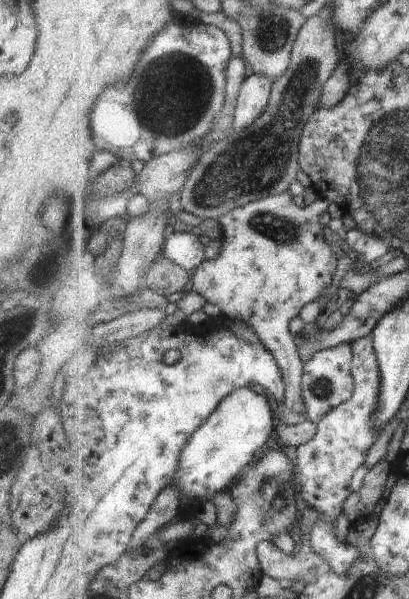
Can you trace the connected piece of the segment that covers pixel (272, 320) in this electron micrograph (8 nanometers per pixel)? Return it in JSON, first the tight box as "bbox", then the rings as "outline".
{"bbox":[190,192,338,424],"outline":[[[286,192],[283,194],[278,194],[277,196],[270,196],[267,198],[262,198],[261,200],[249,203],[246,206],[242,206],[232,210],[230,214],[223,215],[219,220],[222,222],[226,230],[226,239],[222,240],[222,251],[217,258],[213,260],[207,260],[195,271],[193,276],[190,289],[196,290],[198,293],[201,293],[209,302],[217,305],[228,317],[232,319],[240,319],[244,321],[248,326],[252,326],[256,331],[257,335],[260,337],[262,343],[276,356],[276,359],[279,361],[280,367],[283,369],[284,377],[287,385],[287,394],[285,395],[285,403],[280,405],[280,414],[282,415],[281,420],[284,424],[299,424],[311,419],[309,416],[309,407],[307,406],[307,401],[305,400],[304,390],[303,390],[303,375],[305,372],[305,364],[300,353],[301,343],[296,335],[292,334],[290,331],[290,323],[293,319],[296,319],[302,313],[302,307],[306,307],[308,303],[312,301],[318,301],[324,293],[327,293],[326,289],[332,285],[334,277],[336,277],[336,271],[338,271],[338,257],[336,253],[332,251],[330,247],[330,242],[326,241],[324,237],[324,226],[322,224],[322,215],[330,209],[330,200],[319,197],[312,205],[310,206],[298,206],[294,202],[293,195],[291,192]]]}

